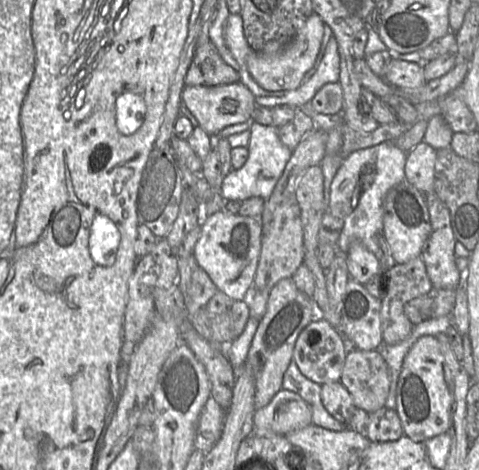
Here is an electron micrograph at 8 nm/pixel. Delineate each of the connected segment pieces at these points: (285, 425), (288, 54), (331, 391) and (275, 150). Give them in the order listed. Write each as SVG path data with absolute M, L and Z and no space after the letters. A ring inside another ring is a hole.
M281 389L268 405L255 410L253 419L254 429L287 435L312 424L312 411L298 394Z
M313 12L292 42L278 52L266 54L253 50L247 55L247 69L256 83L267 91L296 90L302 84L304 75L310 70L319 53L324 34L324 22L319 15Z
M340 382L321 385L321 400L329 414L347 427L357 408L346 387Z
M252 122L249 131L247 161L240 169L230 171L224 178L220 188L224 200L243 202L251 197L267 200L292 155L292 150L280 141L277 127Z

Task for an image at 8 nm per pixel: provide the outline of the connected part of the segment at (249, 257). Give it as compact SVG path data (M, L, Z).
M218 211L204 216L201 220L201 233L194 247L193 256L210 277L220 292L226 294L231 301L245 300L253 290L254 278L258 266L262 242L262 225L259 218L244 217L238 214Z

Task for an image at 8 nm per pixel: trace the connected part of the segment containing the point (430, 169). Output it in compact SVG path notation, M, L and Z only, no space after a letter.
M420 142L408 152L405 163L405 180L423 194L434 191L434 166L437 150Z

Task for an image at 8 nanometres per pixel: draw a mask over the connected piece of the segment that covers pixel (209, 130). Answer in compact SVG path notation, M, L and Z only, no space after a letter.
M241 82L219 86L185 86L182 104L209 136L218 136L226 127L251 121L256 106L254 95Z

